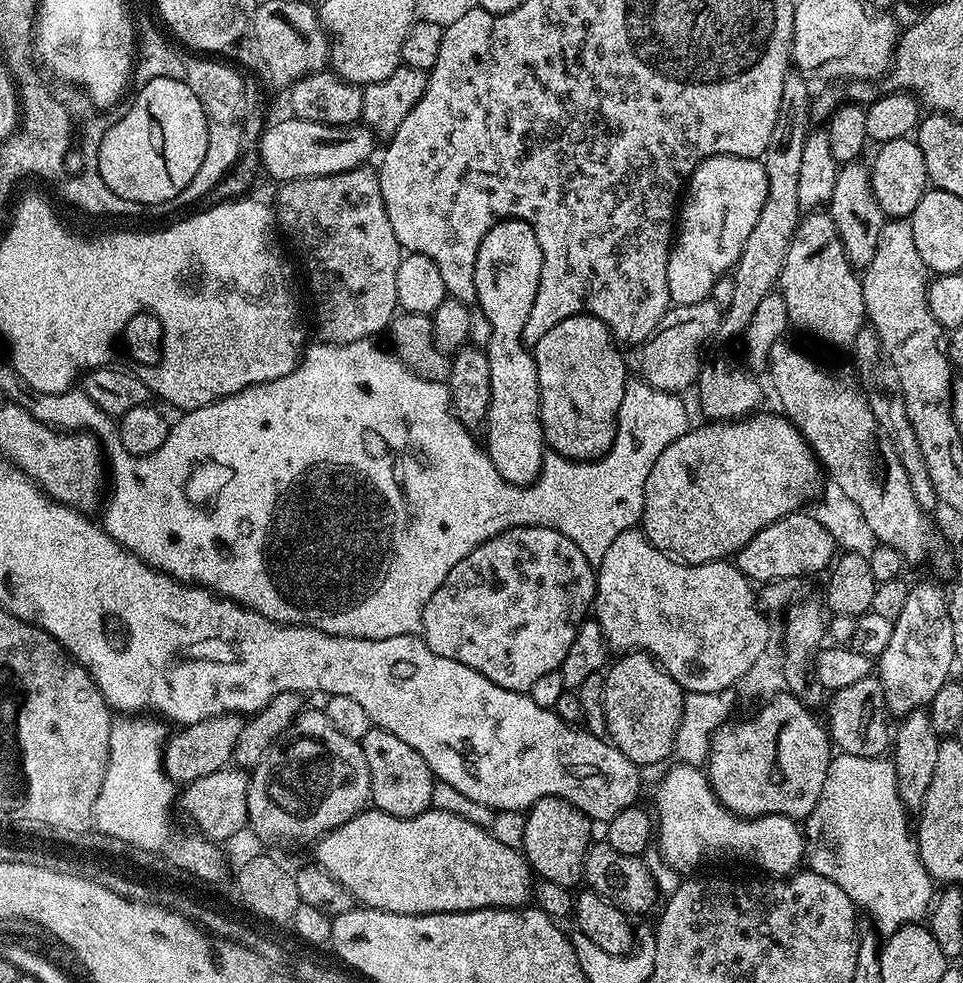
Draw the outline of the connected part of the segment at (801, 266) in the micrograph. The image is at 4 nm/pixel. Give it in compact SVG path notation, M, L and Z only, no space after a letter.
M809 211L796 227L778 291L786 302L788 323L793 329L801 328L812 336L825 336L832 344L848 346L858 330L866 326L861 277L846 258L838 230L827 211Z

